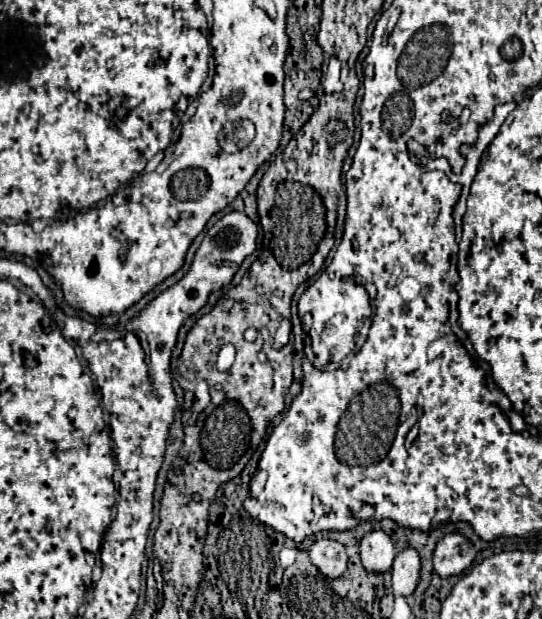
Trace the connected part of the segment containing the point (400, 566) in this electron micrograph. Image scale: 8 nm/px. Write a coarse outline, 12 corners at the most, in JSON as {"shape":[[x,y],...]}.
{"shape":[[406,547],[394,559],[392,589],[408,597],[420,581],[420,557]]}

